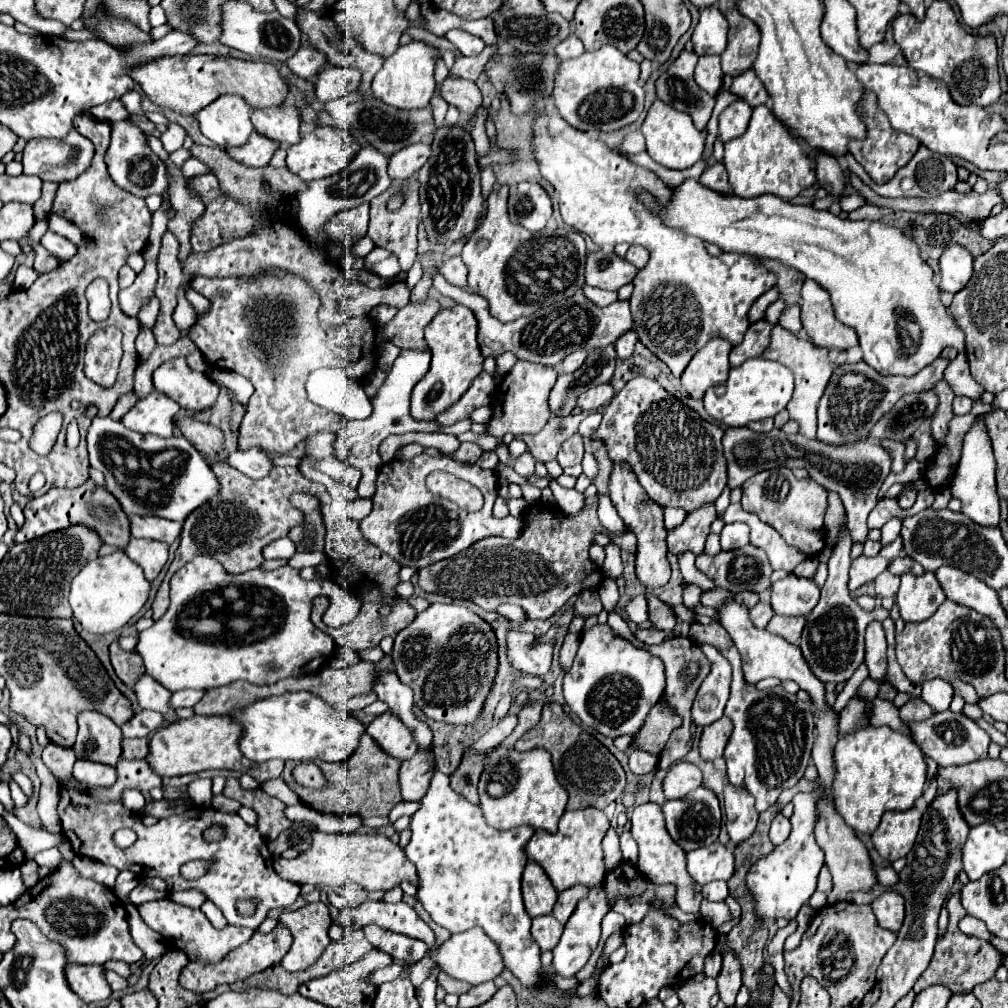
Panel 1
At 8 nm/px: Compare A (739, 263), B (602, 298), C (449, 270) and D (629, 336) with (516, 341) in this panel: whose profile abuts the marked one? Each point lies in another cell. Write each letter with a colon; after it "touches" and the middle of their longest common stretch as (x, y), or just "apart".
A: touches (630, 314)
B: touches (595, 303)
C: touches (449, 282)
D: touches (621, 335)

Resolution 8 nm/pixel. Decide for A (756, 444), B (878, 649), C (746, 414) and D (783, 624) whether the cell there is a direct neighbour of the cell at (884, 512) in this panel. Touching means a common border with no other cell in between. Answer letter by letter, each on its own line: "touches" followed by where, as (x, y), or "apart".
A: touches (869, 514)
B: apart
C: apart
D: apart

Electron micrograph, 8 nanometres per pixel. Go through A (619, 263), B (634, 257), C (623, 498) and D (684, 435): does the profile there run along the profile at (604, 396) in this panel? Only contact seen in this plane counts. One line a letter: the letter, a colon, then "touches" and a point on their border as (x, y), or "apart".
A: apart
B: apart
C: apart
D: touches (609, 402)

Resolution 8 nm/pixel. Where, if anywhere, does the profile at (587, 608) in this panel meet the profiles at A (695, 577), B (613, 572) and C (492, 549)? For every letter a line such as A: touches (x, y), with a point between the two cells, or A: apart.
A: apart
B: apart
C: touches (587, 589)

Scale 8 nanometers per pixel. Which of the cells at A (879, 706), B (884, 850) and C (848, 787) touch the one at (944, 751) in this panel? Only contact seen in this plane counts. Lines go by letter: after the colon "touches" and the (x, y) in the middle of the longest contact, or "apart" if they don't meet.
A: touches (909, 729)
B: apart
C: touches (918, 746)

